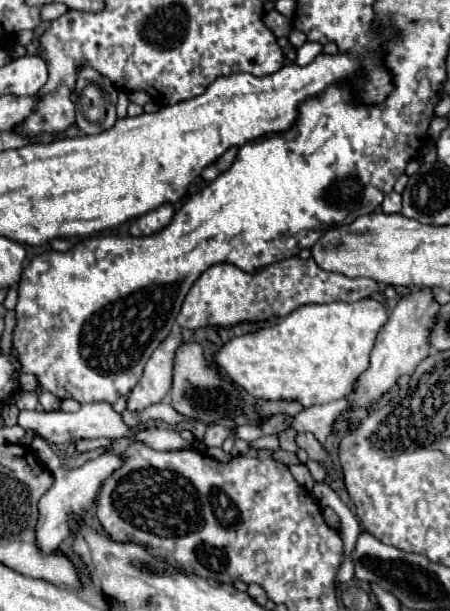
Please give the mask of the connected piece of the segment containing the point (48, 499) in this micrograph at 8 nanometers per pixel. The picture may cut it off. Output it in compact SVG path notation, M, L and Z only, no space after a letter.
M40 436L34 438L32 446L30 446L36 456L38 456L38 462L42 462L48 470L54 472L54 486L38 500L38 524L36 524L36 534L34 534L34 540L36 540L36 546L44 552L44 554L50 554L54 552L60 542L64 538L68 538L70 534L70 518L72 516L84 516L84 512L94 504L96 500L96 494L102 486L102 482L116 470L122 466L122 460L120 456L116 454L110 454L110 452L104 452L102 456L94 458L94 460L88 460L86 464L82 464L80 468L74 468L74 470L62 470L60 468L60 458L54 454L54 450L48 446L48 442Z

